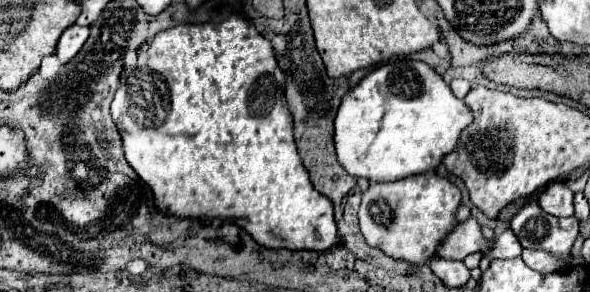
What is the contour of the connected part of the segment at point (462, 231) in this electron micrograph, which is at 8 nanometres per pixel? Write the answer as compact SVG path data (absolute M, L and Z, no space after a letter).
M468 218L444 238L444 246L438 248L438 256L446 260L464 260L474 252L480 252L480 254L490 252L490 246L492 244L484 238L478 220Z

